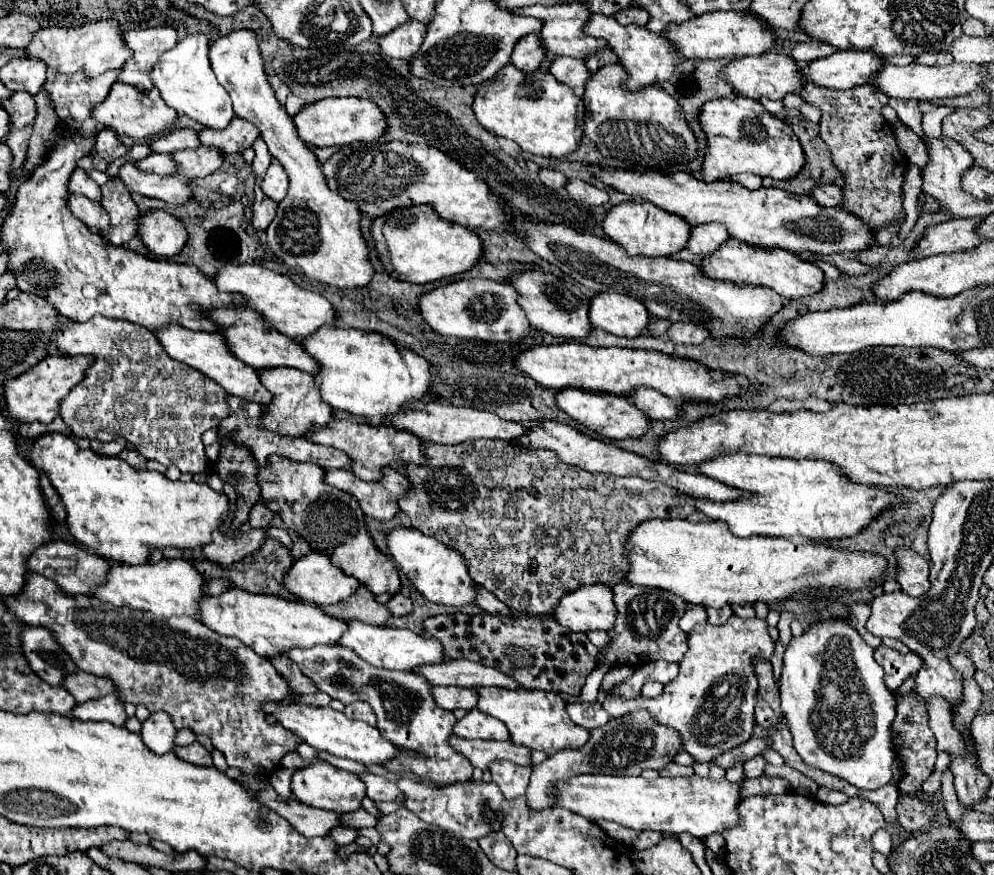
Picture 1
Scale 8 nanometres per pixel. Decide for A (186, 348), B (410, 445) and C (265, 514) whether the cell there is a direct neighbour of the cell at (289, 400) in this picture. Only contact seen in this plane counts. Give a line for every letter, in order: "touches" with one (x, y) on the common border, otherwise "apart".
A: touches (265, 388)
B: touches (319, 427)
C: apart

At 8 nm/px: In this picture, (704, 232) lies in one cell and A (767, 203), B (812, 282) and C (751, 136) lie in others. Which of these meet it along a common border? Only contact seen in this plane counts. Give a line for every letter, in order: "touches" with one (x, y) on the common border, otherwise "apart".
A: touches (715, 222)
B: touches (716, 249)
C: apart

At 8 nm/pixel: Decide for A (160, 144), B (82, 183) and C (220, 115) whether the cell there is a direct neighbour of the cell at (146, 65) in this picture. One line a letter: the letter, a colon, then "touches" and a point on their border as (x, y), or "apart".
A: apart
B: apart
C: touches (158, 61)

